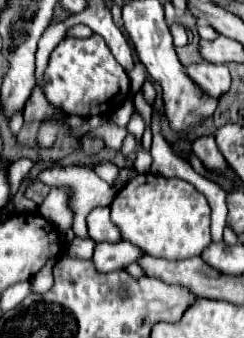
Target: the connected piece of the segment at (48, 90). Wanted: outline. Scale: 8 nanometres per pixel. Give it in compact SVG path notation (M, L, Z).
M91 35L87 39L65 37L51 53L49 65L43 73L43 93L45 97L61 107L67 115L93 117L113 113L129 95L131 81L127 71L117 63L101 35Z

